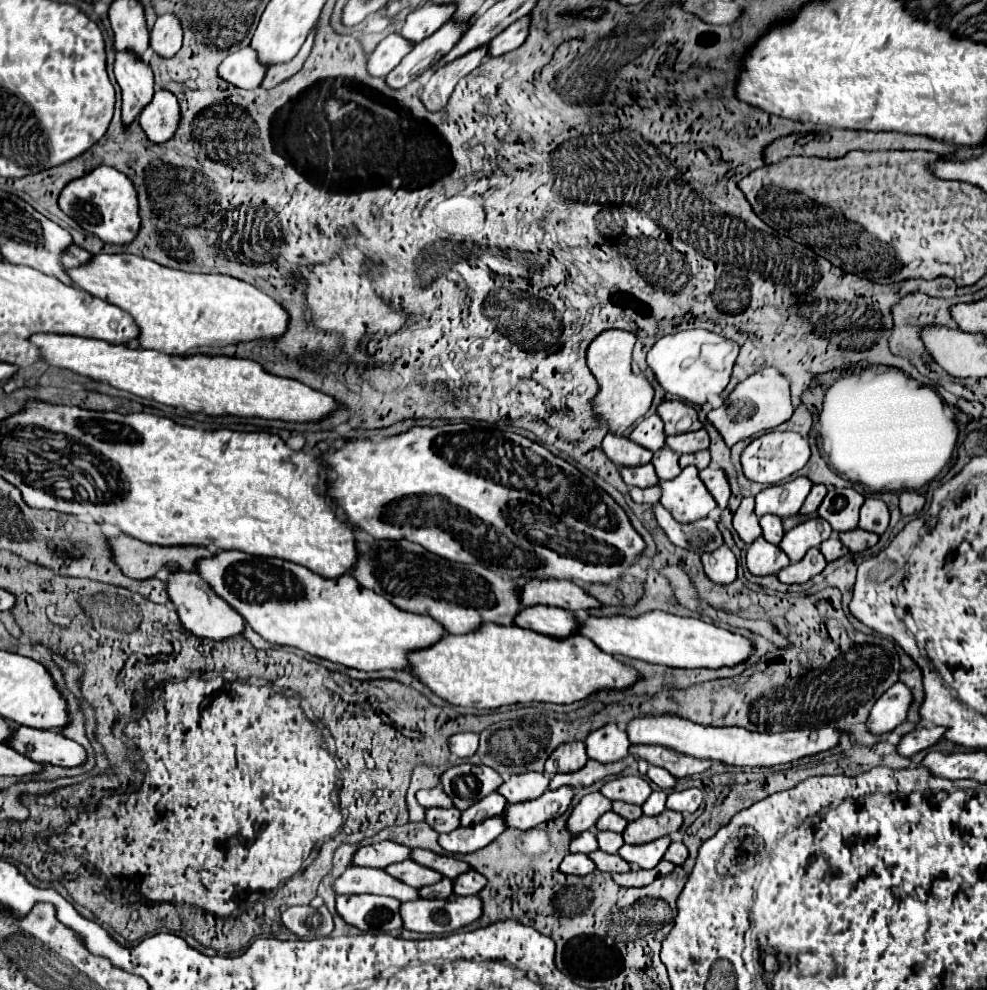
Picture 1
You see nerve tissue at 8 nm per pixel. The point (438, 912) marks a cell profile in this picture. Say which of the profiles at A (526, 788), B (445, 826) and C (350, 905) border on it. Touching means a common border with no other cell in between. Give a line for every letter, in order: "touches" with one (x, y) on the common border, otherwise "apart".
A: apart
B: apart
C: touches (400, 915)

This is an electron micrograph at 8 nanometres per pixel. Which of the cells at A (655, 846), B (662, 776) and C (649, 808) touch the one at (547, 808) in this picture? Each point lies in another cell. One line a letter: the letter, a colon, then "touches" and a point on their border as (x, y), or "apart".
A: apart
B: apart
C: apart

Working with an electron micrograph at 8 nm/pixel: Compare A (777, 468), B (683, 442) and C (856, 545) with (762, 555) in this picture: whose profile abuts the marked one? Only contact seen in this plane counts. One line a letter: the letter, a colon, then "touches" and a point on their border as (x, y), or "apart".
A: apart
B: apart
C: apart

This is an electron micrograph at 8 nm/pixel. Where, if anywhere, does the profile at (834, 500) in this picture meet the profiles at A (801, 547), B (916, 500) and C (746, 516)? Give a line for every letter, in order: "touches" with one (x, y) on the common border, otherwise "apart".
A: touches (828, 523)
B: apart
C: apart

